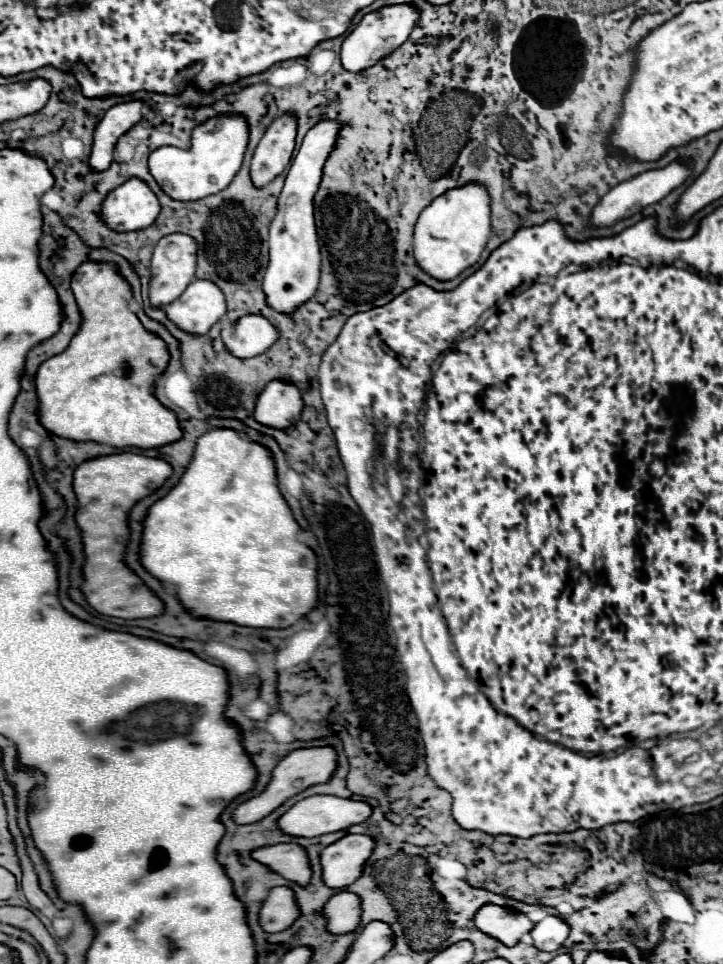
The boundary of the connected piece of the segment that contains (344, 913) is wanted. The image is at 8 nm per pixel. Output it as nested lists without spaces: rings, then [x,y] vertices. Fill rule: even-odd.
[[[340,890],[328,900],[322,914],[328,920],[328,930],[332,934],[354,932],[358,928],[360,916],[362,916],[362,900],[358,900],[358,896],[354,896],[354,892]]]

